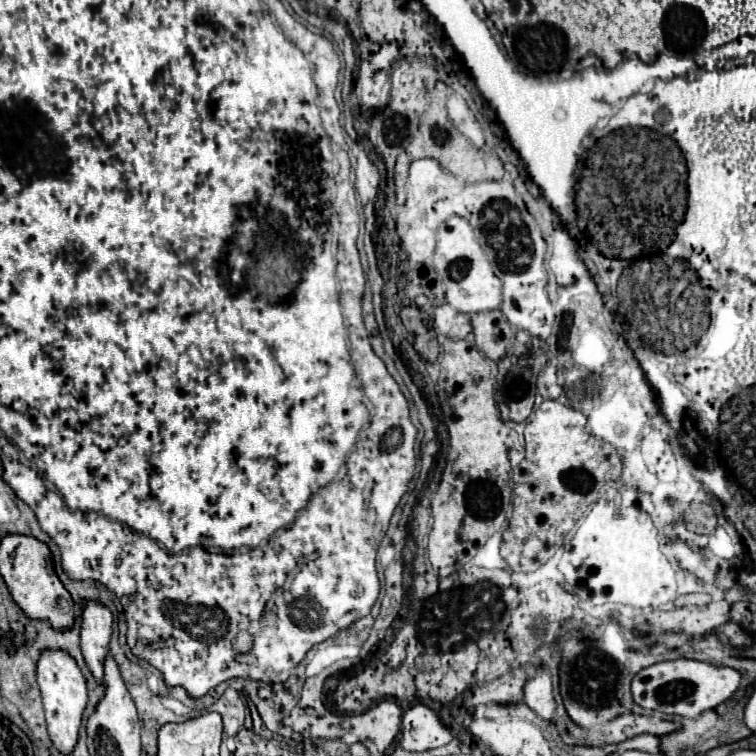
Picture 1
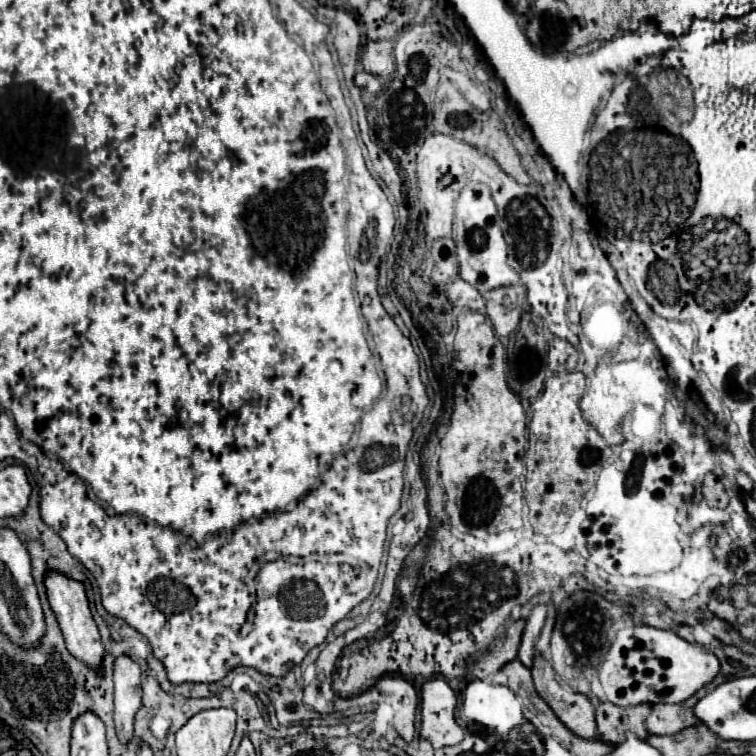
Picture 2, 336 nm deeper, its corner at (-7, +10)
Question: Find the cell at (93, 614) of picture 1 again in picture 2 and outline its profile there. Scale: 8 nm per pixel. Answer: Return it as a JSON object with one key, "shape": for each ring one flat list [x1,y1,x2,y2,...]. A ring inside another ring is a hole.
{"shape":[[128,656,116,658,114,666,114,722,118,740,128,744,134,736,134,716,142,708,140,666]]}

